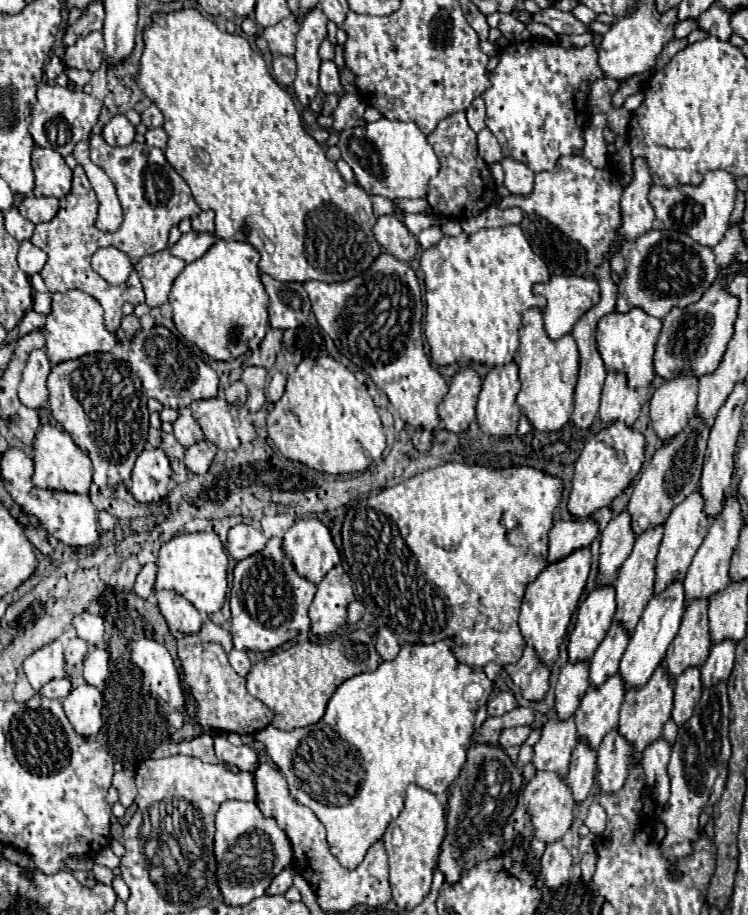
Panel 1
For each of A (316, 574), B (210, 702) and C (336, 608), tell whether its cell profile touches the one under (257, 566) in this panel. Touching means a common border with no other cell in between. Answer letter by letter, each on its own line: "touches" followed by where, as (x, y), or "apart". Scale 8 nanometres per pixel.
A: touches (293, 564)
B: touches (231, 637)
C: touches (309, 607)

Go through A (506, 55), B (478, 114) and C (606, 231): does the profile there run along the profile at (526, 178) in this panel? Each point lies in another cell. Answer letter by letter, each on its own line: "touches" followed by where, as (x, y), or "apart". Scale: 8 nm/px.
A: touches (521, 162)
B: apart
C: touches (528, 192)

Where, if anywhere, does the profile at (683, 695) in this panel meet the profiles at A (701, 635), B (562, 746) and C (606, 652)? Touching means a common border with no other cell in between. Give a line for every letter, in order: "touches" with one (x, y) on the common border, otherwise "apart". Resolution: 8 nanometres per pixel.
A: touches (685, 670)
B: apart
C: apart

